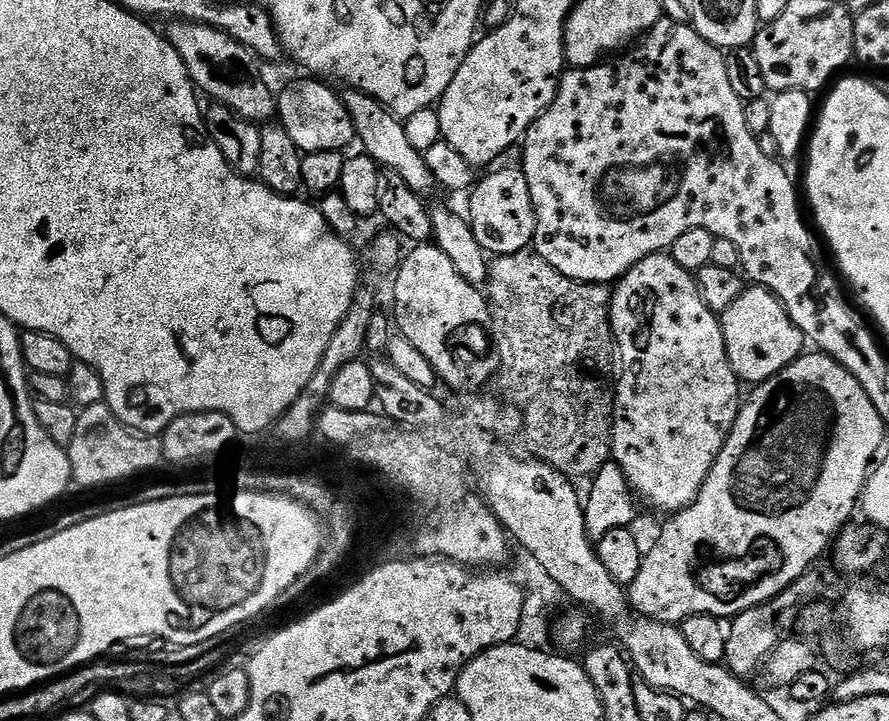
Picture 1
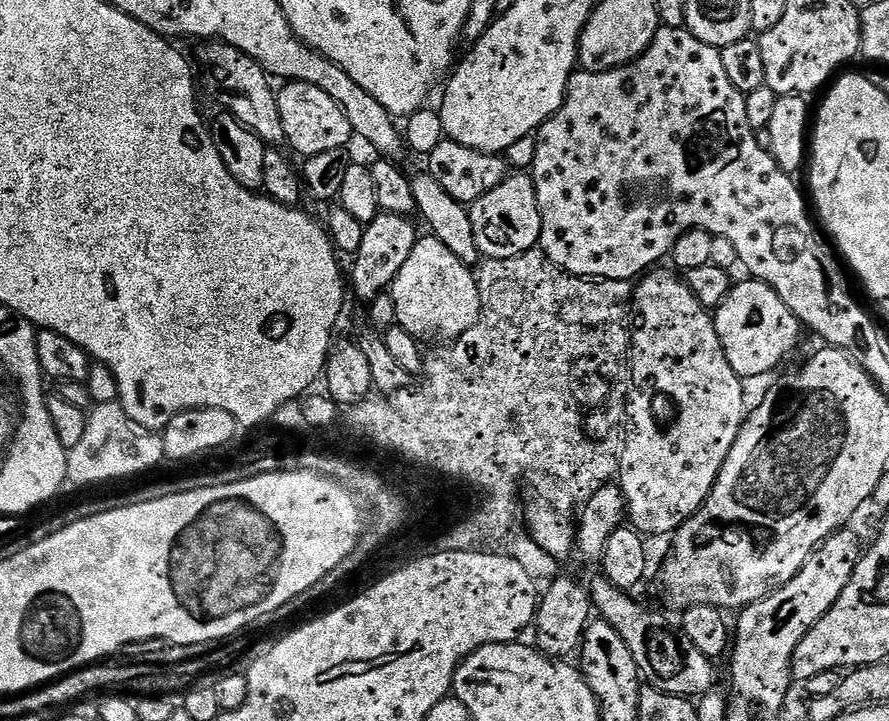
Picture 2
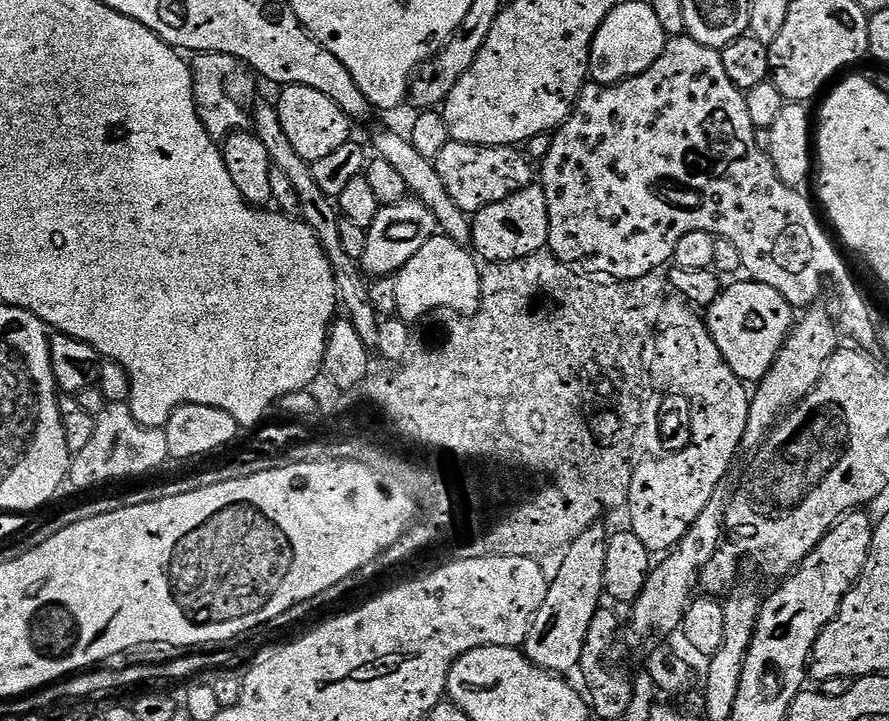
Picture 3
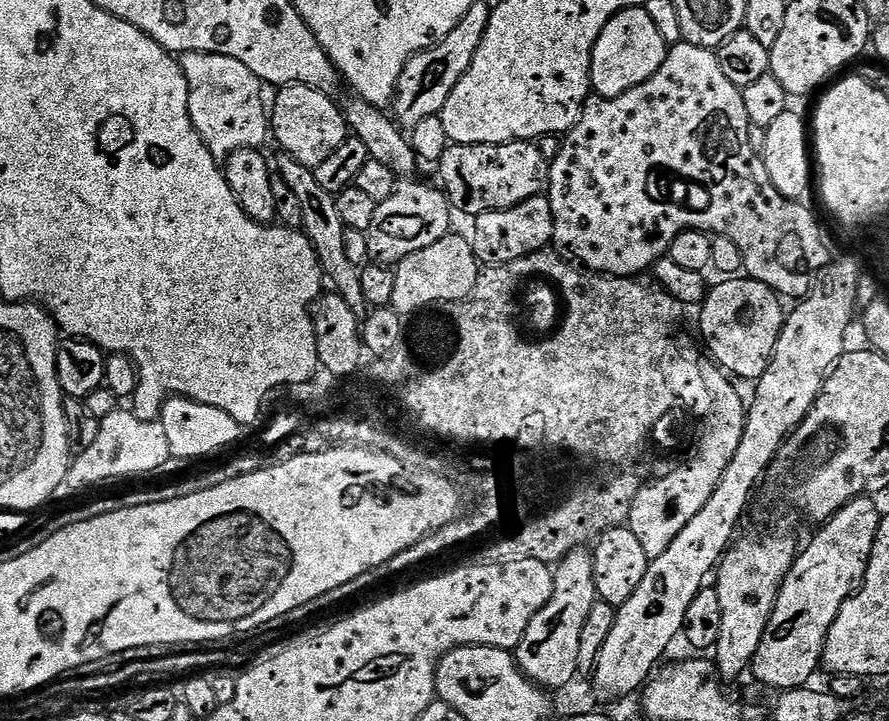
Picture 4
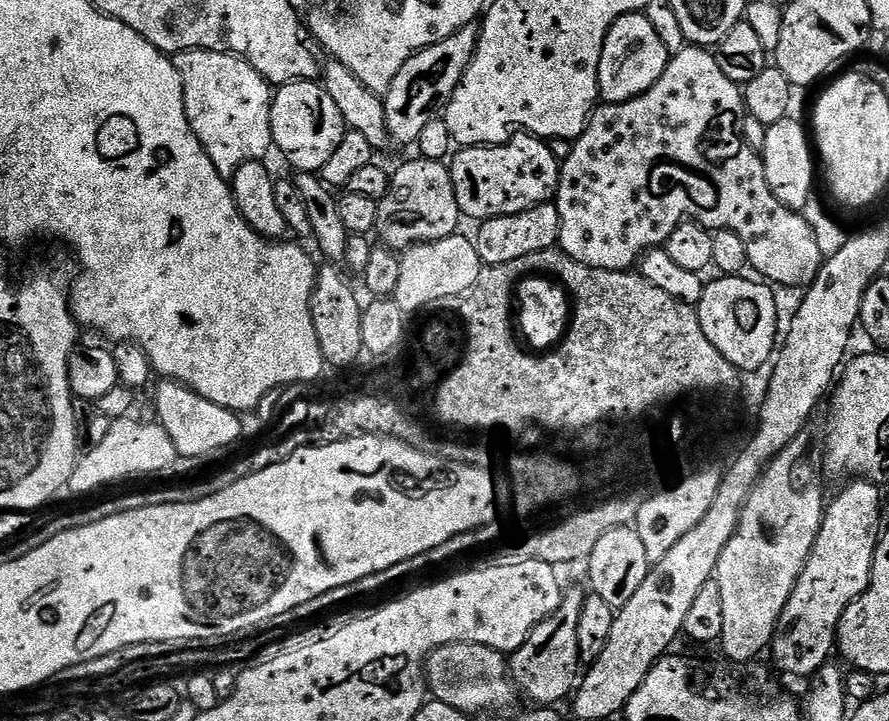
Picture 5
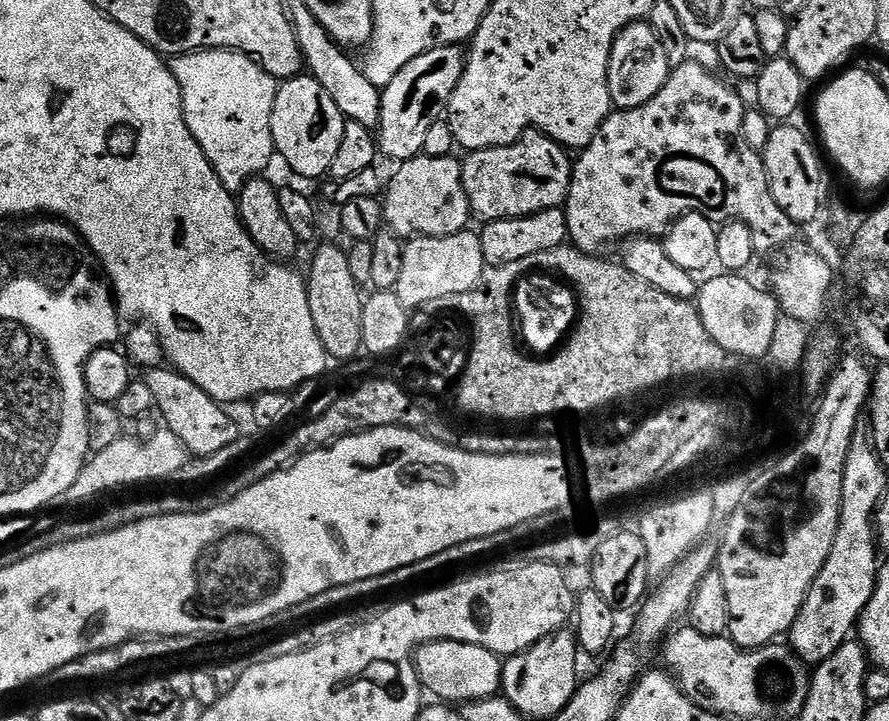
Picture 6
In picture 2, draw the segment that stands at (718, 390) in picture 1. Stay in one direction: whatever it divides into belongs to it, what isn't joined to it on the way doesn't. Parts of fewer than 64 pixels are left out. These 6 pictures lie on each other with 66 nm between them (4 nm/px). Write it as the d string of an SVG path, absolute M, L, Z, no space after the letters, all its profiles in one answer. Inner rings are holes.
M649 271L635 285L630 301L631 388L618 473L627 519L631 527L648 538L671 537L703 506L746 419L745 381L726 362L713 313L700 305L679 275L660 271ZM663 396L676 407L676 421L668 429L660 428L656 421L656 400Z

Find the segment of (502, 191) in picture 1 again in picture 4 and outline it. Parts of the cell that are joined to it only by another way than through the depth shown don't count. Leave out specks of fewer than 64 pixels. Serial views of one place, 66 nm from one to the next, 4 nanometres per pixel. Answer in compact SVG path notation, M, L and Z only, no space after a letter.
M547 195L531 196L518 206L506 210L494 210L475 217L476 229L470 235L470 243L481 265L509 264L518 258L526 258L535 252L543 252L553 243L554 210L550 210Z

